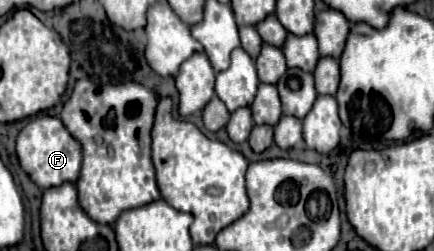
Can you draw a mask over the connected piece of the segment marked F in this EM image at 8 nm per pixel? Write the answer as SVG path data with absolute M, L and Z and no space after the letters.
M40 116L28 122L16 140L16 154L20 166L30 174L30 178L40 188L52 188L60 186L64 182L76 182L80 176L82 166L82 146L80 142L68 132L68 128L62 124L56 116Z

